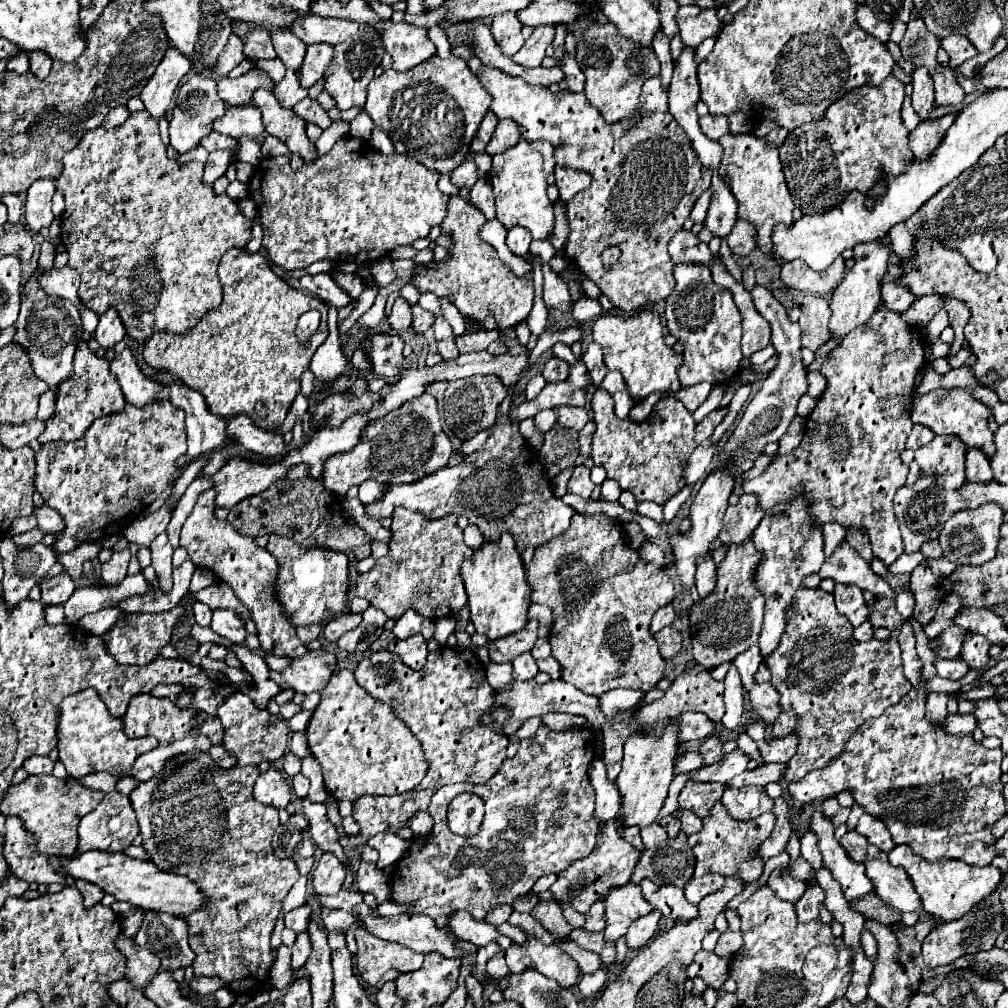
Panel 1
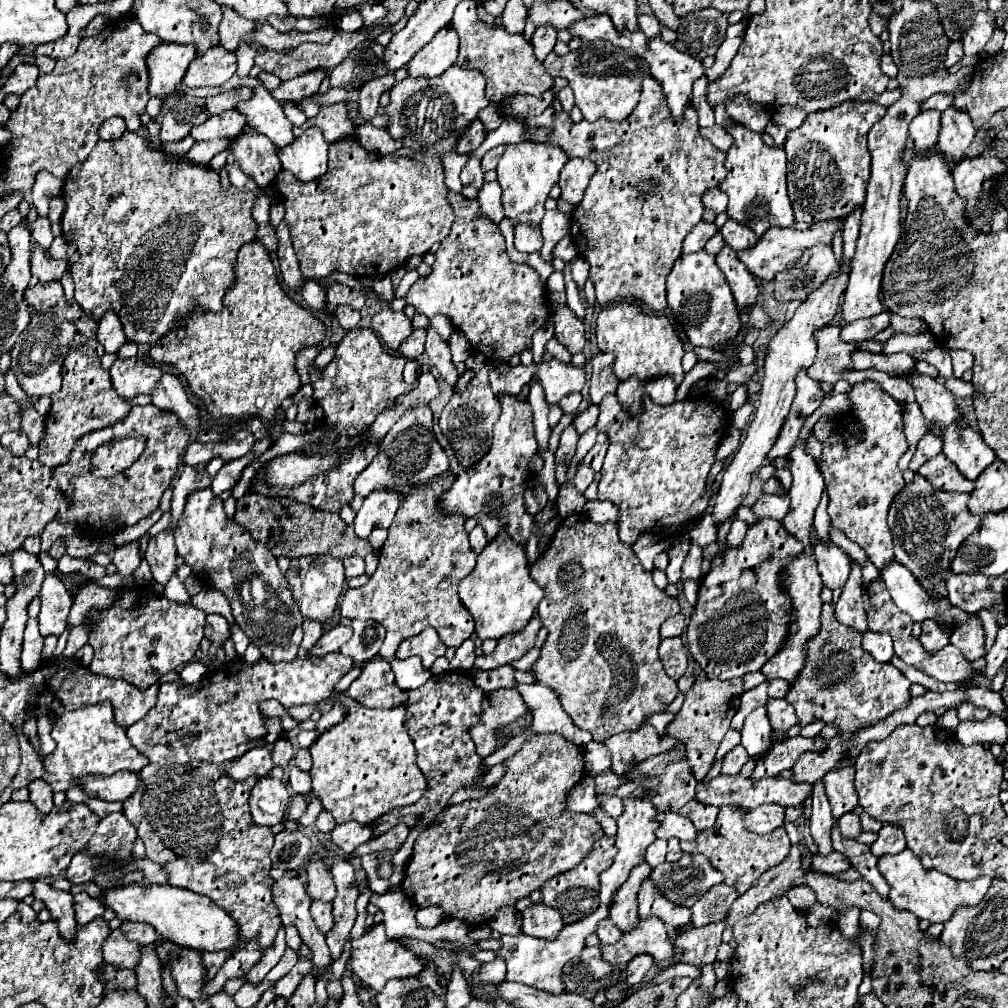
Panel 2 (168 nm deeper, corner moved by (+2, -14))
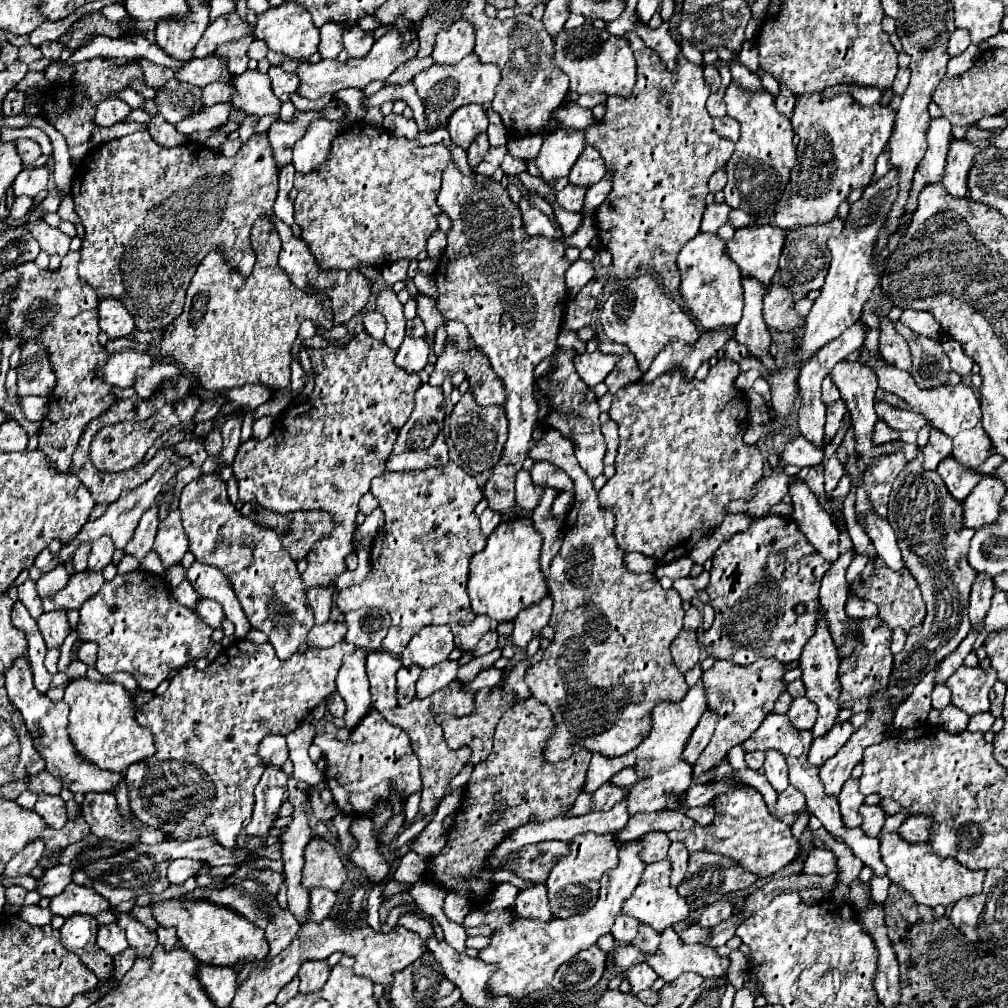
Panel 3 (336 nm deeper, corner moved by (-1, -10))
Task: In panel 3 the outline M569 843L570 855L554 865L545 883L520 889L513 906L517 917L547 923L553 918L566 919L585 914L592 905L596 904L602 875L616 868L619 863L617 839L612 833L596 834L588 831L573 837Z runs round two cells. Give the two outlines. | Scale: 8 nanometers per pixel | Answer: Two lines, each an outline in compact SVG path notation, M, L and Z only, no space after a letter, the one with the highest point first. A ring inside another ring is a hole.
M585 832L573 837L571 853L567 859L560 860L550 871L545 888L554 918L566 919L585 914L598 901L600 880L604 873L616 868L619 863L617 839L612 834Z
M545 883L533 884L529 888L520 889L513 911L517 917L547 923L554 918L547 896Z

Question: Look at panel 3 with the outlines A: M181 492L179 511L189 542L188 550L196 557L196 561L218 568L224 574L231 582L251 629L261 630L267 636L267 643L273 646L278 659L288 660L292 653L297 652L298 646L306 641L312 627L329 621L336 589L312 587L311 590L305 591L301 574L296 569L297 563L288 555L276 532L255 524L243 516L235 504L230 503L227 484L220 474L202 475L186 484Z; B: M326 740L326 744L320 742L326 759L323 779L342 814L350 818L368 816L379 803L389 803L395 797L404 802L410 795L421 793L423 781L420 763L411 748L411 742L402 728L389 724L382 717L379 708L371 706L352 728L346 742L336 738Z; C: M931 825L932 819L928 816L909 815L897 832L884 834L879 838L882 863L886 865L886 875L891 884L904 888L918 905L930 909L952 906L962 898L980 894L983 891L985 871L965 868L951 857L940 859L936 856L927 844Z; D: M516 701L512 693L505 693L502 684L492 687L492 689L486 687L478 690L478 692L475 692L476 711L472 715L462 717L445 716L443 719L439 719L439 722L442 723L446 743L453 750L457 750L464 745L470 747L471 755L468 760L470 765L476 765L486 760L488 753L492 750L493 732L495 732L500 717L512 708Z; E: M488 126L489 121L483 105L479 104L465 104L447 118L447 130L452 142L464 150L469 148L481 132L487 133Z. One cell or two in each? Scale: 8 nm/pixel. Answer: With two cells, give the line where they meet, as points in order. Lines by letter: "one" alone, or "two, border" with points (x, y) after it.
A: two, border (307, 591), (306, 600), (311, 609), (312, 619), (315, 624)
B: one
C: two, border (896, 832), (908, 842), (926, 843)
D: one
E: one

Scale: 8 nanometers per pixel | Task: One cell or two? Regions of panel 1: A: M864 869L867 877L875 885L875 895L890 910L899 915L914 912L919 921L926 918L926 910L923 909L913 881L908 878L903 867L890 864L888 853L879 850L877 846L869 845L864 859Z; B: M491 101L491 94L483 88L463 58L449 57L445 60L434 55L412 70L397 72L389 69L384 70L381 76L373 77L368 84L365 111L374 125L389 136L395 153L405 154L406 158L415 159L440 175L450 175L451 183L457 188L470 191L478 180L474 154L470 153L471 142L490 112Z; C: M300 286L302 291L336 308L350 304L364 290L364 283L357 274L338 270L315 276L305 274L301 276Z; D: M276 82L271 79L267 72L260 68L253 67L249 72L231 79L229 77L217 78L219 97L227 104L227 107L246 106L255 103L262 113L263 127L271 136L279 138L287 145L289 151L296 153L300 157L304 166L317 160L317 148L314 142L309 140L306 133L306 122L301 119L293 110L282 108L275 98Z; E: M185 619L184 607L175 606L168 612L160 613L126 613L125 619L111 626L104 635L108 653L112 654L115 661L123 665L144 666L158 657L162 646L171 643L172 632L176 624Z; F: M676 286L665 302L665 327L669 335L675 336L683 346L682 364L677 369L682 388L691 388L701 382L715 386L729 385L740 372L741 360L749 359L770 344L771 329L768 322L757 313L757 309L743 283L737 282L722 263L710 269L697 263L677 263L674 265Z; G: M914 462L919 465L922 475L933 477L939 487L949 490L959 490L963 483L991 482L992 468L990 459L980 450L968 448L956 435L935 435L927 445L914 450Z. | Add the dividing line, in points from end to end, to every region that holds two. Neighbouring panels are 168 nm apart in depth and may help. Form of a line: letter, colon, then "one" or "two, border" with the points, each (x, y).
A: one
B: two, border (469, 152), (460, 163), (450, 174)
C: two, border (330, 272), (334, 281), (352, 299)
D: two, border (273, 91), (258, 89), (251, 98), (252, 102)
E: one
F: two, border (711, 269), (711, 278), (731, 294), (732, 300), (742, 318), (741, 350), (744, 357)
G: two, border (968, 448), (965, 452), (964, 462), (966, 480)

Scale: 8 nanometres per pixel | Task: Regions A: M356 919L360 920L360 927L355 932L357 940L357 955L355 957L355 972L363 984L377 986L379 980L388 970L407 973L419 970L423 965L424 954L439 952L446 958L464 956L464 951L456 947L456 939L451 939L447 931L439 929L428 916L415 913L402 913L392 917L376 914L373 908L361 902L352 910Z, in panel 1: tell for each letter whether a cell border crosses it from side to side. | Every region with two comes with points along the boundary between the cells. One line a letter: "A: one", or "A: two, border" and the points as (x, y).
A: two, border (361, 926), (376, 937), (394, 941), (423, 954)

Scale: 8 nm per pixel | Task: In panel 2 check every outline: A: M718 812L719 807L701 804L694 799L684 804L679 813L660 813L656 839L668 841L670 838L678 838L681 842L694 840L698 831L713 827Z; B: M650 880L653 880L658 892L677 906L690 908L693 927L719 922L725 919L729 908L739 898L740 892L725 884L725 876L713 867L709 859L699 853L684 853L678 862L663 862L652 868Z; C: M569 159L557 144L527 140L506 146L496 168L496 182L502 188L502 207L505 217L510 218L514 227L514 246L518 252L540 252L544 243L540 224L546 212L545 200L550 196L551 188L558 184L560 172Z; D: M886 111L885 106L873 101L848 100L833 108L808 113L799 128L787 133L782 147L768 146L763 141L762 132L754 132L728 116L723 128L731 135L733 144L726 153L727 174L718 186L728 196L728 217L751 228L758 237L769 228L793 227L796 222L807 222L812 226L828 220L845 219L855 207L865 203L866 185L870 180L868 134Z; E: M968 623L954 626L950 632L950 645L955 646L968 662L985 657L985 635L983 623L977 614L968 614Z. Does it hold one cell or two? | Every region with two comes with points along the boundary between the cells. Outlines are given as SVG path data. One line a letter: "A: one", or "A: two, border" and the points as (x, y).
A: two, border (679, 813), (684, 815), (697, 831)
B: two, border (723, 883), (713, 885), (690, 908)
C: two, border (514, 227), (522, 222), (528, 222), (539, 227)
D: two, border (783, 147), (786, 158), (787, 194), (795, 222)
E: one

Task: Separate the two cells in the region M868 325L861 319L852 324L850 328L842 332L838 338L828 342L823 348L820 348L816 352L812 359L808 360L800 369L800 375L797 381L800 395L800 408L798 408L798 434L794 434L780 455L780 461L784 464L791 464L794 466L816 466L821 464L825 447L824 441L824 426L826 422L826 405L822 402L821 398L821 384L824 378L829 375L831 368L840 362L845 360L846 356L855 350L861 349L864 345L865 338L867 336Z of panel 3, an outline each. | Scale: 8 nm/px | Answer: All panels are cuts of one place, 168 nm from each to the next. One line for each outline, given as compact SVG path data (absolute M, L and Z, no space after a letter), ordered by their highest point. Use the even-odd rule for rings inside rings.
M861 319L852 324L850 328L842 332L838 338L828 342L823 348L820 348L816 352L812 359L808 360L804 364L803 368L800 369L800 375L797 381L797 386L799 388L800 395L800 408L798 408L798 430L799 434L804 436L806 440L809 441L815 448L824 449L824 426L826 422L826 405L822 402L821 398L821 384L824 378L829 375L831 368L840 362L840 360L845 360L846 356L855 350L861 349L864 345L865 338L867 336L868 325Z
M794 434L780 455L780 461L794 466L816 466L821 464L823 449L815 448L801 434Z

